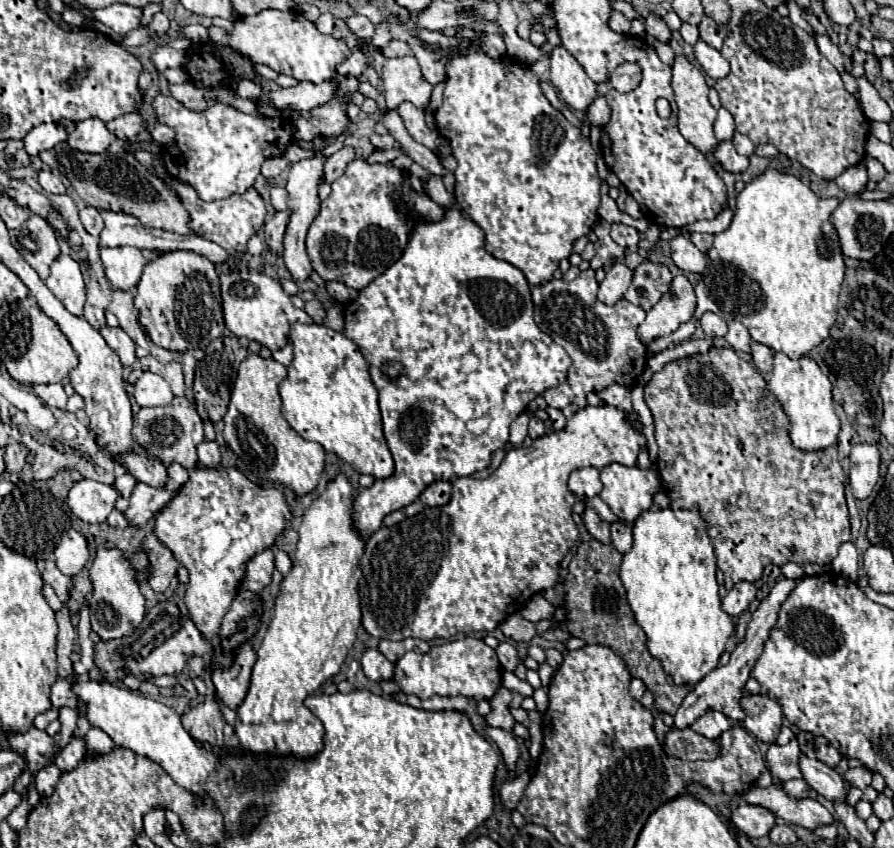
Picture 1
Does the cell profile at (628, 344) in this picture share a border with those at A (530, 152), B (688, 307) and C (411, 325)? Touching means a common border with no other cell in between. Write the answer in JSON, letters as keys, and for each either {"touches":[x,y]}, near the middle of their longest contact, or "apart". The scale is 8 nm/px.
{"A":{"touches":[542,283]},"B":{"touches":[638,327]},"C":{"touches":[552,341]}}

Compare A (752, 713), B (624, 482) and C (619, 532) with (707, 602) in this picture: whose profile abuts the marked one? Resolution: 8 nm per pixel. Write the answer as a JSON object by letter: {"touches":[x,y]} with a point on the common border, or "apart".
{"A":"apart","B":{"touches":[641,513]},"C":{"touches":[632,540]}}

